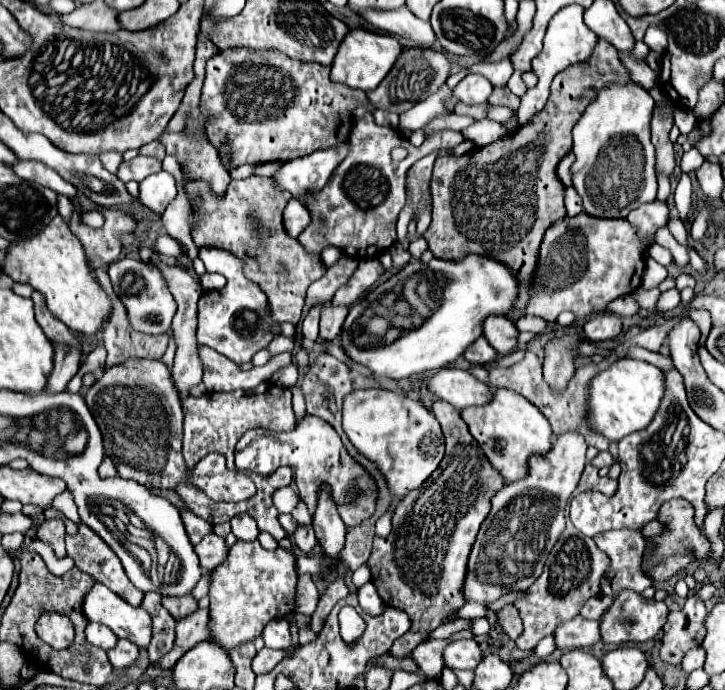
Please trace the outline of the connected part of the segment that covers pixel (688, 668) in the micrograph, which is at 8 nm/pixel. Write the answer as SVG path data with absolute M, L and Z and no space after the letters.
M696 646L696 648L692 648L686 656L684 656L684 660L682 660L682 670L686 672L686 674L690 674L692 670L696 670L696 668L702 668L702 664L704 664L704 648L702 646Z

